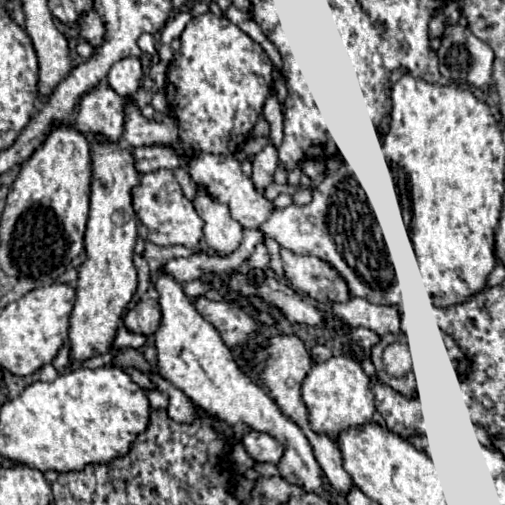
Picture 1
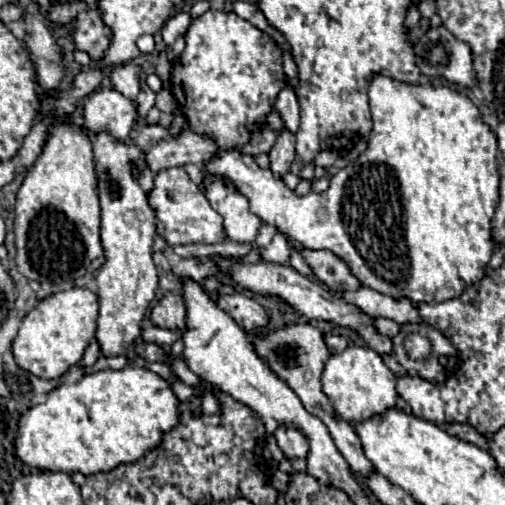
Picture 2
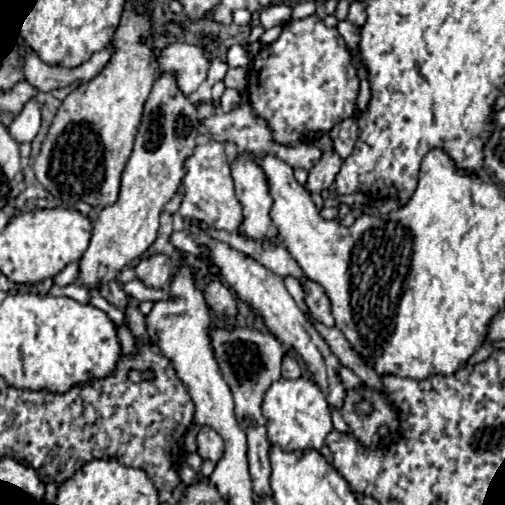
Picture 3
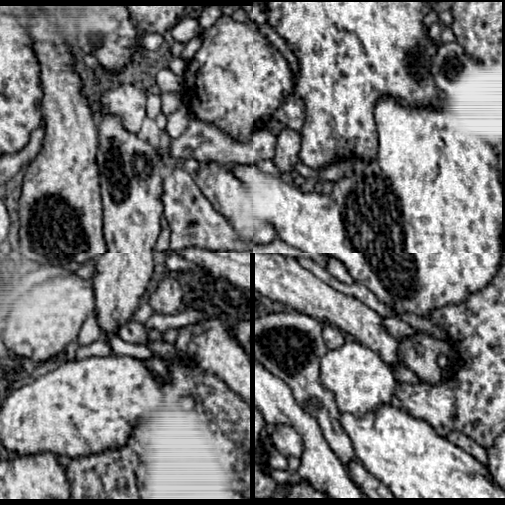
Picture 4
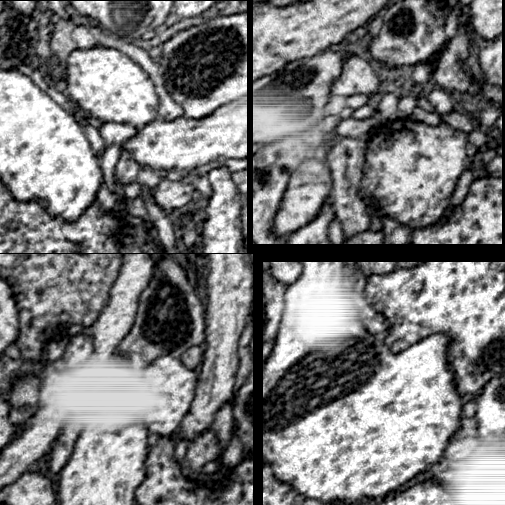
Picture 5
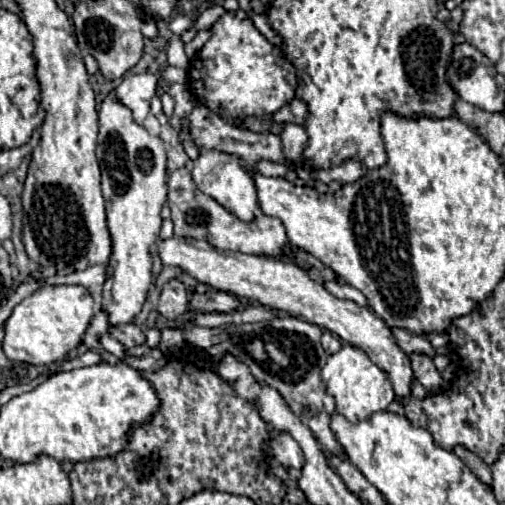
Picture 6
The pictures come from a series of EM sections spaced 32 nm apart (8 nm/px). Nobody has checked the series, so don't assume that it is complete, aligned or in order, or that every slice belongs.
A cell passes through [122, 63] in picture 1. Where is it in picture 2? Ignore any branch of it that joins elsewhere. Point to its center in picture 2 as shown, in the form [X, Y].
[126, 79]

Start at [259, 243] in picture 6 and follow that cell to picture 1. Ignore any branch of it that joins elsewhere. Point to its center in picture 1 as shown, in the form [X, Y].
[171, 219]

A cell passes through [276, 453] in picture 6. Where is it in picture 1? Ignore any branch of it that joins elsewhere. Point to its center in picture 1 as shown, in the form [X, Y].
[263, 448]

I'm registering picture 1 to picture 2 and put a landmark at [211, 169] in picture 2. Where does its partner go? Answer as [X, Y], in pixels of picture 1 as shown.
[197, 173]

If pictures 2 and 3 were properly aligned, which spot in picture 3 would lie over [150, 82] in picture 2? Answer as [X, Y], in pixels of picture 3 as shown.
[230, 55]

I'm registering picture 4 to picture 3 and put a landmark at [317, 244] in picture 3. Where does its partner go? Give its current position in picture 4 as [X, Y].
[305, 222]

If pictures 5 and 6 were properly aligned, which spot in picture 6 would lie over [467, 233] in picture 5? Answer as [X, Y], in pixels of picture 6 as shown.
[316, 44]

